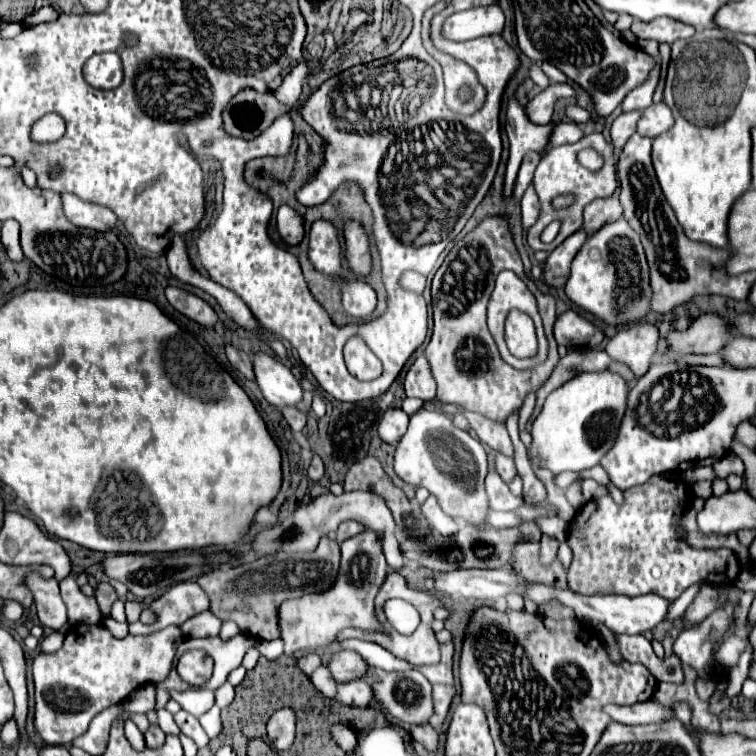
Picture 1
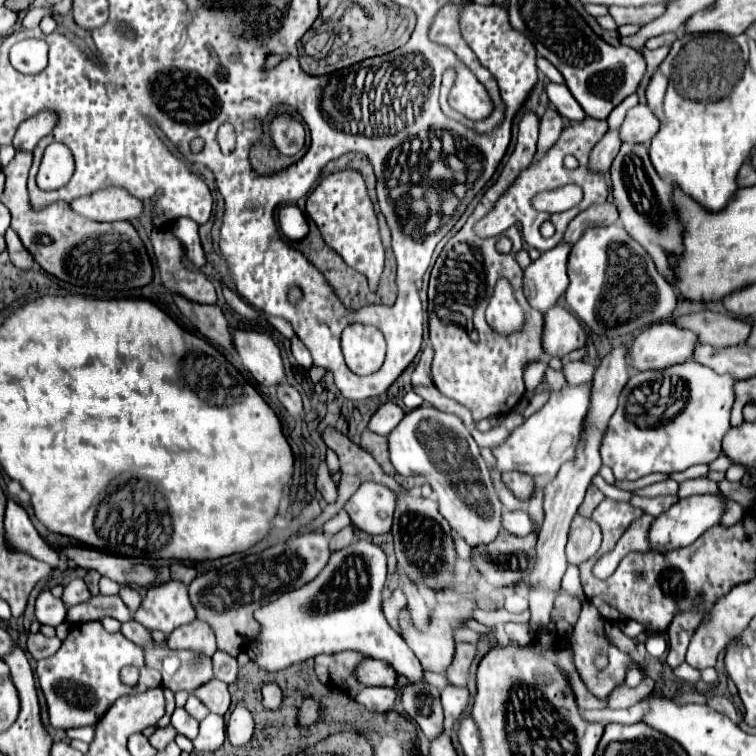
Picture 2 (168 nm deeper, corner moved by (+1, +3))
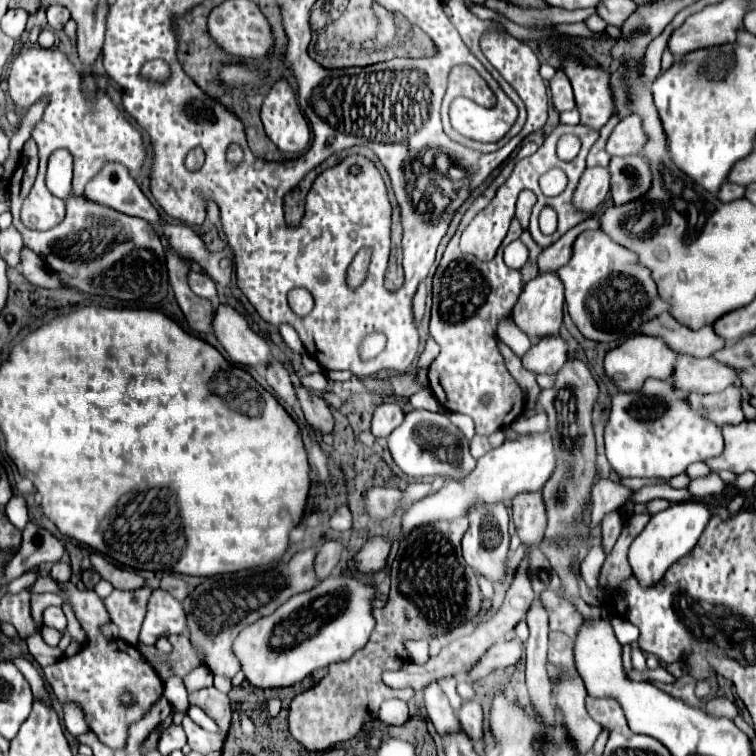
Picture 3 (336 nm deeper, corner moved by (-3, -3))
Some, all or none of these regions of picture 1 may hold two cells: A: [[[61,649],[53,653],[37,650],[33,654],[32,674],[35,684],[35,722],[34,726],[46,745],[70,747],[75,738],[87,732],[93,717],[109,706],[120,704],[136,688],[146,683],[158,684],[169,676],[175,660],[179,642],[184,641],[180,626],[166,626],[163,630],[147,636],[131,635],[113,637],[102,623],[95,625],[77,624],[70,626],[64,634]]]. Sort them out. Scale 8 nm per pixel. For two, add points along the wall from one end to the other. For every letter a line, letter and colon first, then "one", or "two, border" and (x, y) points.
A: one

